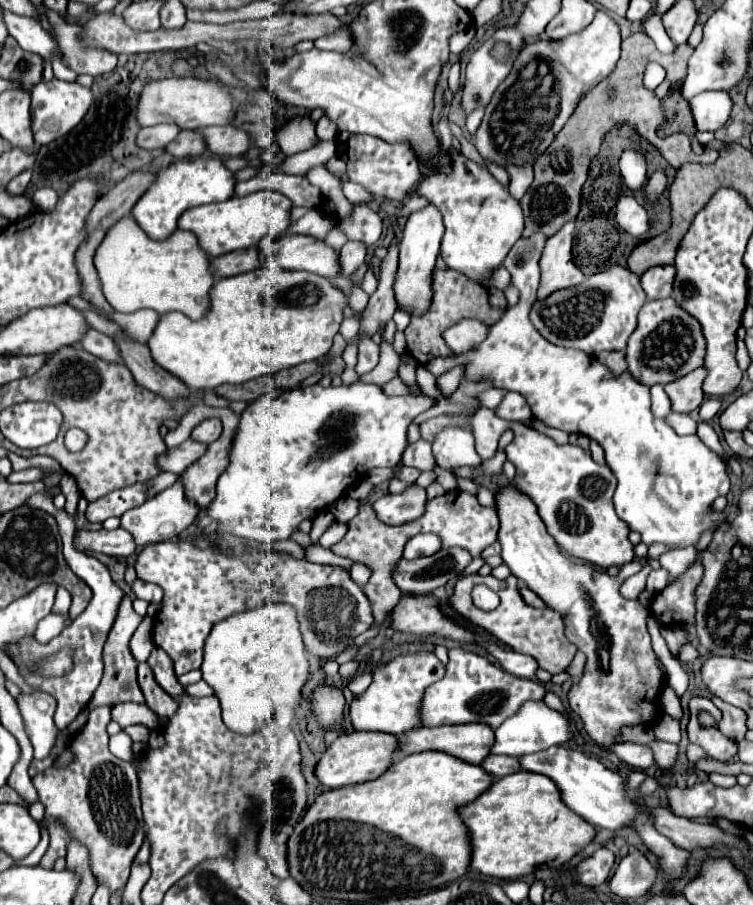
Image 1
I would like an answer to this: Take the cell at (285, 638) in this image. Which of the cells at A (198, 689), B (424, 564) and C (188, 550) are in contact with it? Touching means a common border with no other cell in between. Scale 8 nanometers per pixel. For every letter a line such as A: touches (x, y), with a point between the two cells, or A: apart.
A: touches (209, 685)
B: apart
C: touches (254, 607)

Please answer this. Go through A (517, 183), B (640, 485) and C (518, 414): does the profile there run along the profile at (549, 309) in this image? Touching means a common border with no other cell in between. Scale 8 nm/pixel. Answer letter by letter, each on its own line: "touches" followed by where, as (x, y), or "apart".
A: apart
B: touches (550, 341)
C: apart

